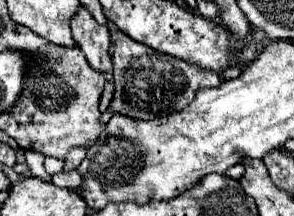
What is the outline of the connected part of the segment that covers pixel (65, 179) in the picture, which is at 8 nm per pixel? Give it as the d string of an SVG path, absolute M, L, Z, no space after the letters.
M71 169L71 171L61 171L57 175L53 175L53 183L57 187L67 187L67 189L73 189L73 187L79 187L81 185L81 175L77 169Z

